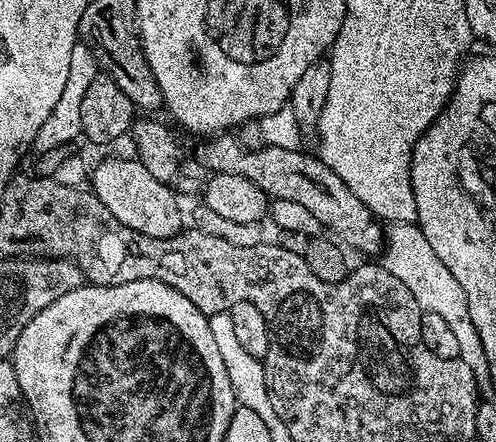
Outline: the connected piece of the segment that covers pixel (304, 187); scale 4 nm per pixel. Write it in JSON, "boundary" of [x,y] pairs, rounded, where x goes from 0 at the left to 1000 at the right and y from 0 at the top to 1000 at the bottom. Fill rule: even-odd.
{"boundary":[[[438,301],[415,314],[421,317],[397,333],[397,360],[415,378],[415,389],[494,400],[542,450],[597,455],[611,464],[611,473],[619,473],[619,482],[627,482],[627,491],[639,495],[649,516],[665,514],[681,543],[698,552],[704,548],[712,559],[736,559],[750,545],[752,505],[756,507],[752,480],[736,471],[732,455],[724,455],[724,446],[716,446],[716,437],[692,419],[685,400],[657,369],[627,369],[607,355],[605,339],[599,337],[581,342],[532,330],[520,342],[500,342],[462,301]]]}

